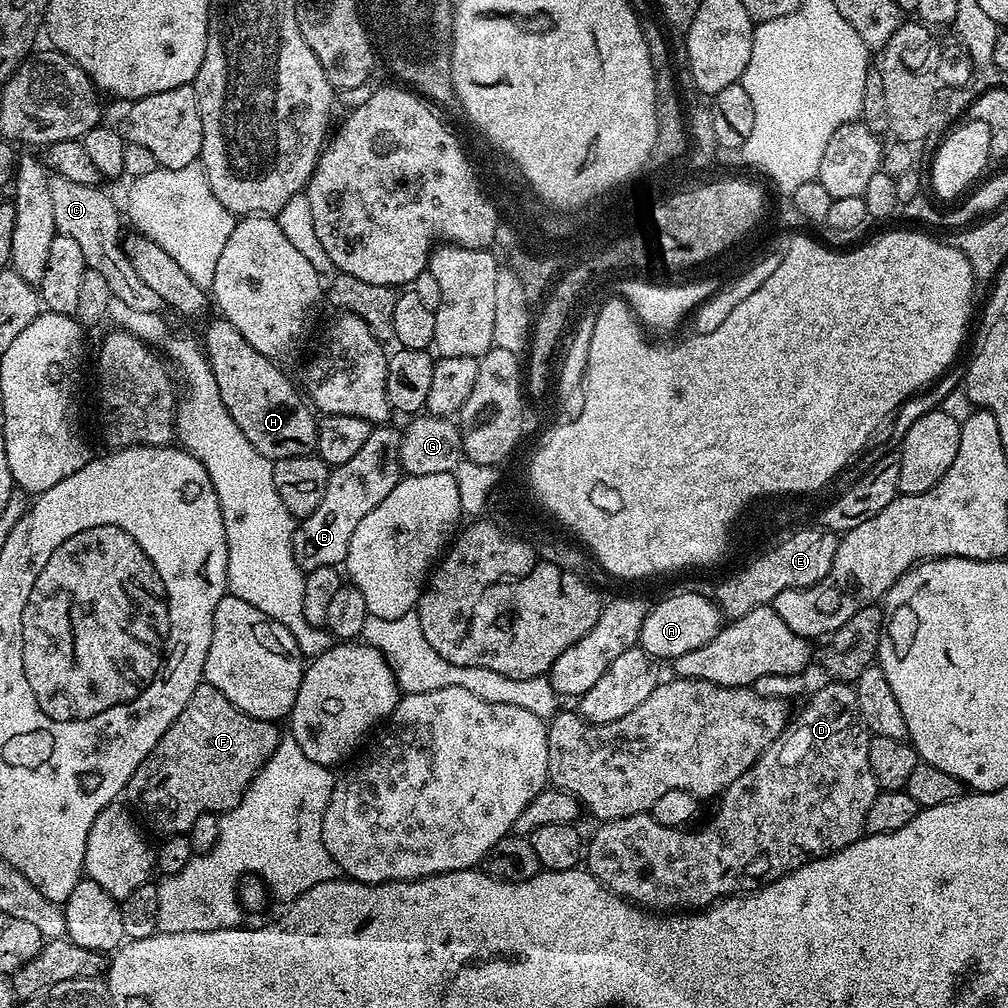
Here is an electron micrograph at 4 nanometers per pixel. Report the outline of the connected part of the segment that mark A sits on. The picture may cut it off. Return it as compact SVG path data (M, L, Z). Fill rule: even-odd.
M680 592L677 596L668 596L665 600L658 601L656 605L653 603L649 607L646 618L642 622L638 644L649 656L653 658L665 656L665 661L671 662L677 656L690 654L690 650L698 650L698 646L706 646L706 642L710 642L710 638L714 638L720 633L721 627L722 613L720 606L711 595L703 596L700 592Z

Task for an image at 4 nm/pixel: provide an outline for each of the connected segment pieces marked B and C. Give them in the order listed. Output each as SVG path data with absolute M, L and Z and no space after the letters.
M392 426L373 427L370 438L362 445L362 450L350 458L350 462L335 465L328 473L326 495L314 514L303 517L299 521L292 539L294 558L305 573L319 568L336 568L343 565L348 558L350 538L354 538L354 530L358 530L358 522L394 490L398 479L398 468L388 461L387 448L399 449L402 436Z
M53 175L50 179L50 198L54 201L54 226L56 227L57 233L62 236L69 236L74 238L74 242L78 242L79 248L82 250L82 258L86 258L89 268L98 270L98 274L102 274L102 278L106 278L106 283L110 285L110 290L112 291L113 297L119 303L125 304L128 308L132 309L133 312L137 314L156 314L159 313L165 307L162 302L162 298L158 294L154 294L154 290L150 290L150 286L146 286L146 282L142 282L142 278L137 272L134 271L134 266L130 266L130 258L126 258L124 253L124 245L122 243L122 231L120 232L120 216L122 220L122 212L116 209L116 204L103 192L103 187L100 186L82 186L78 182L70 182L70 178L62 178L61 176Z

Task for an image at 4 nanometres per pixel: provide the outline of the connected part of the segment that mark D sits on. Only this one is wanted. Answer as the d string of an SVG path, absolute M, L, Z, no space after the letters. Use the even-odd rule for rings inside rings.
M828 682L832 684L828 684L825 688L820 688L816 693L813 694L812 697L809 695L807 697L808 705L805 706L804 709L801 710L800 713L793 715L791 719L788 721L788 725L784 727L784 732L778 737L774 742L770 742L770 746L767 748L763 754L761 754L758 759L754 762L754 766L750 766L750 770L746 770L746 774L742 774L739 778L731 784L722 794L722 799L719 801L720 809L716 812L716 817L713 818L712 821L709 822L708 825L705 826L701 832L688 832L692 830L685 830L684 828L671 828L670 826L662 826L662 822L658 822L655 820L647 812L639 812L638 814L634 814L633 816L627 816L626 818L618 818L617 820L606 820L603 821L599 825L600 829L597 830L596 833L593 834L592 840L587 841L586 844L586 867L589 872L591 872L594 878L598 878L598 882L602 882L608 887L611 892L614 893L615 896L620 896L623 900L631 900L633 904L645 909L651 910L657 914L672 914L677 910L699 910L701 908L707 908L709 904L715 904L718 900L723 900L726 896L738 896L741 894L747 894L749 892L755 892L757 888L762 888L764 885L769 884L770 882L774 882L778 878L782 878L787 872L793 872L795 868L801 868L806 862L810 862L811 860L817 860L818 858L822 858L823 856L828 856L832 852L837 852L838 850L842 850L846 846L850 846L854 843L855 840L859 840L861 836L865 835L864 831L864 823L866 822L866 818L870 814L870 806L874 806L874 798L878 794L878 789L876 787L876 779L874 778L874 770L870 770L870 750L868 749L868 742L870 739L870 733L867 726L864 725L864 719L862 718L862 714L858 710L858 698L856 697L855 687L851 683L848 682Z

